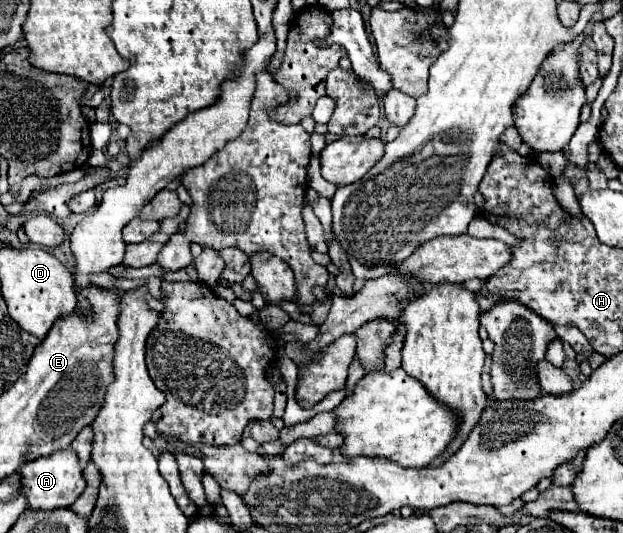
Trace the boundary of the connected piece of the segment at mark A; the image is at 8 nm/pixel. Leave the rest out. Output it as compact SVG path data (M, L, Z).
M61 449L51 453L49 457L39 457L35 461L27 461L21 465L21 483L25 485L25 495L29 497L31 509L57 509L69 507L85 489L85 477L81 471L79 457L73 449Z

